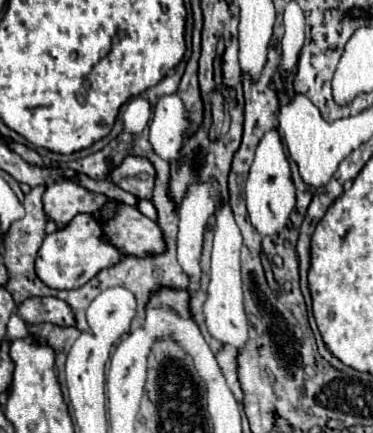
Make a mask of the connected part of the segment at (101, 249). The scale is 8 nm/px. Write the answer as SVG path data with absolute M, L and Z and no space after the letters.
M76 214L76 218L72 218L64 230L56 230L44 238L36 256L36 274L50 288L70 290L84 286L100 270L120 262L120 258L122 252L116 250L112 242L104 242L104 230L100 230L100 222L96 222L96 218L88 218L88 214Z

